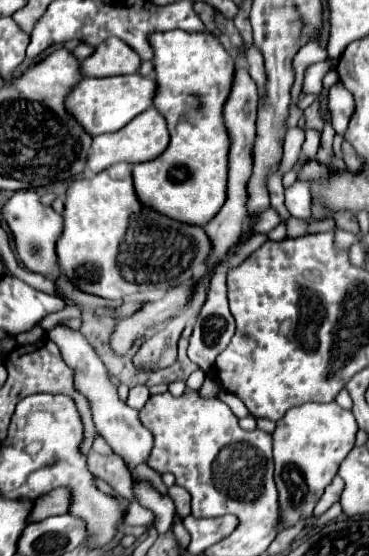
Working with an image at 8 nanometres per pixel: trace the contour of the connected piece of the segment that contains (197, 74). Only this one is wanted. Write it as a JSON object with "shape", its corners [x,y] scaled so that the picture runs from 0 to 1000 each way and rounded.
{"shape":[[[447,56],[409,63],[420,88],[420,128],[425,128],[425,171],[415,178],[420,196],[453,214],[463,257],[442,279],[371,293],[360,300],[360,326],[371,354],[436,379],[453,390],[491,394],[496,401],[561,405],[577,387],[604,372],[615,354],[615,304],[621,304],[621,236],[604,218],[604,189],[621,174],[637,131],[637,106],[604,88],[604,81],[572,59],[507,59],[507,56]]]}

